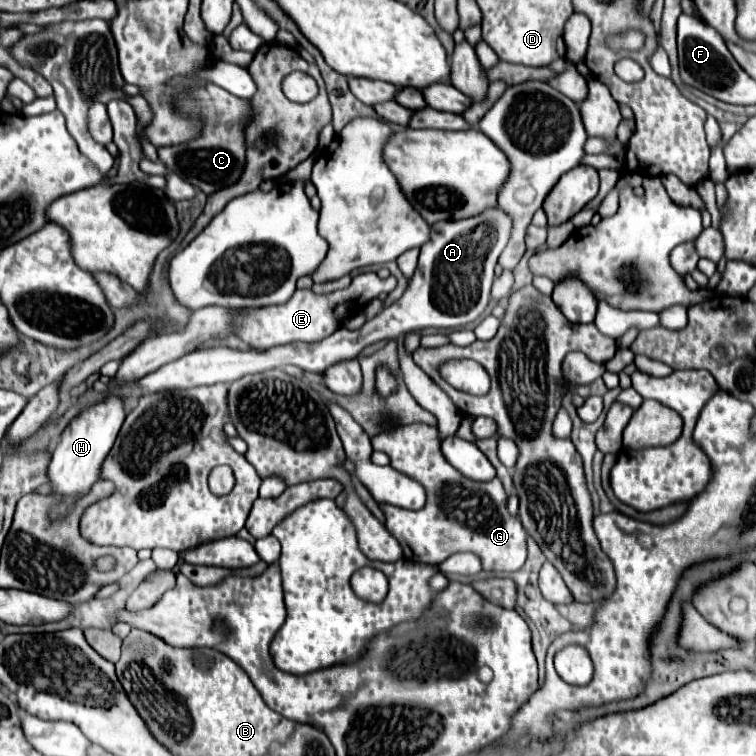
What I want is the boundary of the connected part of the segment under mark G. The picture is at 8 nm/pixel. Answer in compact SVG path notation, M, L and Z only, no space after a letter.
M425 423L403 425L371 439L375 451L383 451L391 459L391 467L407 477L419 481L427 491L427 503L421 511L399 509L393 505L381 505L385 513L385 527L401 543L405 557L409 549L413 557L427 565L441 565L449 555L469 551L481 557L485 571L513 573L521 569L527 559L527 533L521 527L519 515L507 511L507 493L501 481L495 477L489 483L477 483L465 479L443 457L437 437L437 429Z

